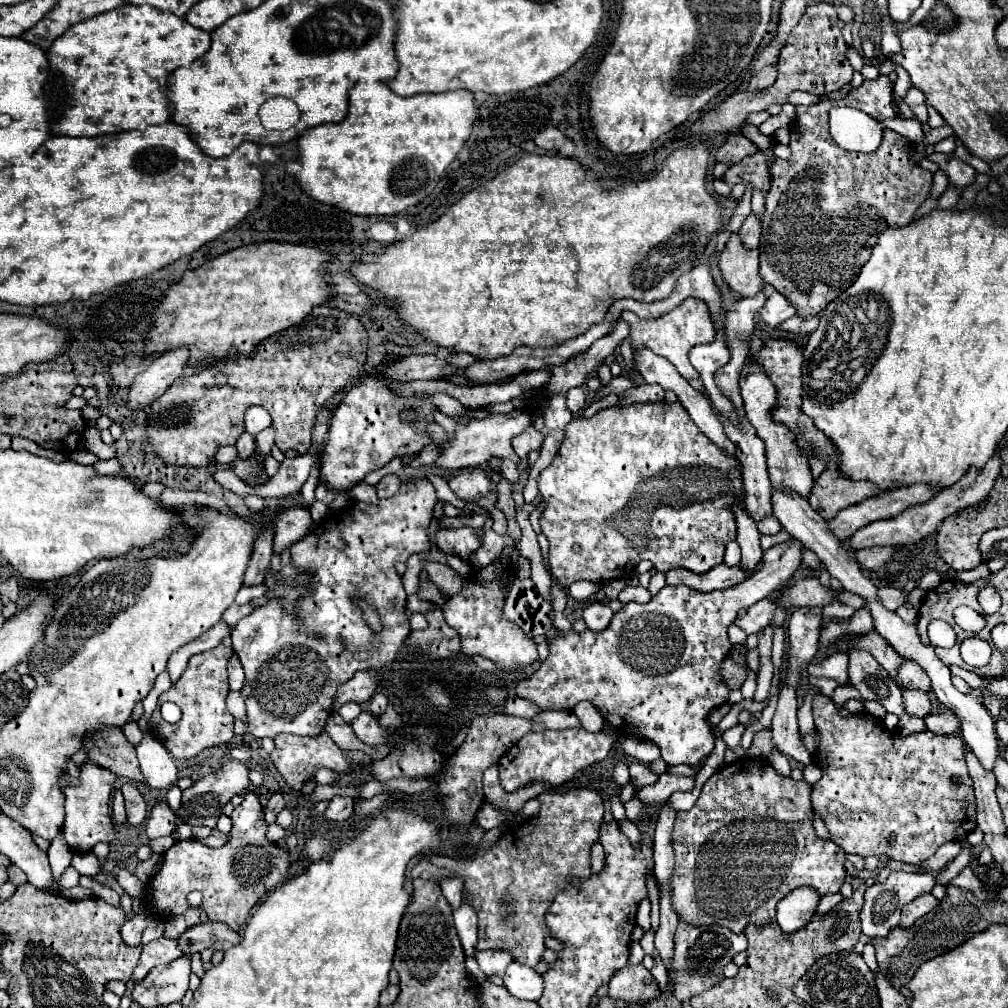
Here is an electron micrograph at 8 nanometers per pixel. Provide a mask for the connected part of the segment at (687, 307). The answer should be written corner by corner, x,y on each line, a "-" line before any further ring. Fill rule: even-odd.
686,298
682,304
678,304
674,310
670,310
668,314
656,318
656,320
644,320
640,316
636,316
634,312
624,310
620,314
622,320
626,320
630,324
630,340
632,340
632,348
640,348
640,346
648,346
654,354
664,356
666,360
670,360
676,370
686,378
698,378
696,368
688,362
688,350
696,344
708,344
714,340
714,324
710,320
710,310
706,306
704,300
698,298

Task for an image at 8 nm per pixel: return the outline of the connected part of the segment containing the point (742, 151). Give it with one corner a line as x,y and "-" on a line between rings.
728,138
726,144
716,150
716,162
736,164
746,156
752,156
756,150
756,144
752,144
748,138

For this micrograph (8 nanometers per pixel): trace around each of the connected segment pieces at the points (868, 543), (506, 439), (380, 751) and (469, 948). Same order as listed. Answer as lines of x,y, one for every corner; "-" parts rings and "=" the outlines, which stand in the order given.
1002,446
996,448
994,456
990,458
990,462
976,470
976,466
970,466
968,472
964,474
964,478
960,478
960,482
956,482
952,488
944,488
942,494
938,494
936,498
932,498
930,502
922,504
922,506
914,506
914,508
908,508
906,512
902,512
900,516
896,518
888,518
888,520
878,520
878,522
872,522
860,530
856,530
852,534
852,538
848,538
848,546
852,552
858,552
862,548
872,548
872,546
896,546
896,544
910,544
910,542
916,542
920,538
924,538
926,534
934,532
940,522
952,514
956,514
958,510
962,510
964,506
972,506
972,504
978,504
980,500
984,500
988,496
988,492
992,490
994,486
994,480
1000,476
1000,468
1002,468
1002,458
1000,458
1000,452
1002,452
=
518,408
518,410
512,410
508,414
492,414
492,416
484,418
484,420
472,420
466,426
458,426
454,440
450,440
450,442
446,440
446,434
444,434
444,430
438,424
430,424
426,430
432,434
432,442
442,448
442,454
440,454
440,458
438,458
436,464
442,466
442,468
446,468
448,472
456,472
460,468
482,466
482,464
486,464
494,456
498,456
498,458
510,458
516,464
520,464
520,458
514,454
510,442
512,442
514,436
518,436
520,432
524,432
532,424
530,416
532,416
530,412
=
332,714
332,716
328,718
324,732
328,732
328,734
332,736
332,740
334,740
340,748
348,748
348,750
362,750
362,752
370,754
370,758
384,756
384,754
390,750
390,748
376,748
376,750
372,750
372,748
364,746
364,744
356,738
356,734
350,730
350,724
346,724
346,722
340,718
339,714
=
462,900
462,908
454,910
454,924
466,956
474,956
478,942
478,926
476,926
476,912
466,900

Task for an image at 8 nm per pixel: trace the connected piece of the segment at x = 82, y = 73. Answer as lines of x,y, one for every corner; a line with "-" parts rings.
124,4
122,8
116,8
112,12
104,12
98,14
90,20
84,20
76,26
70,26
70,30
66,30
48,50
48,60
52,62
52,70
56,72
56,76
64,78
64,90
68,90
68,98
64,102
58,104
58,116
56,116
56,124
52,124
52,134
66,134
66,136
100,136
100,134
112,134
112,132
124,132
124,130
144,130
152,124
164,124
170,120
170,110
172,110
172,102
168,96
168,76
180,68
180,66
188,66
192,60
202,58
206,52
210,50
210,32
204,32
196,26
192,26
190,22
186,22
184,18
176,18
174,14
170,14
170,10
162,12
156,10
154,6
134,6
134,4

